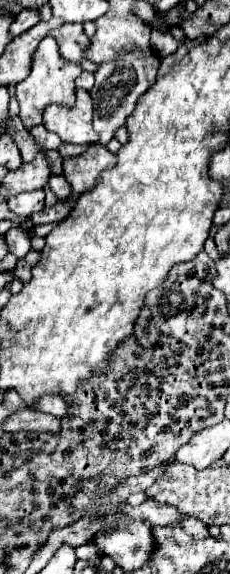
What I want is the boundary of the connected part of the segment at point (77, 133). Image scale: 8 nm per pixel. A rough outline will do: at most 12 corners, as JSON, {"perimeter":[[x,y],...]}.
{"perimeter":[[78,90],[74,106],[50,104],[44,126],[64,142],[92,144],[92,98]]}

